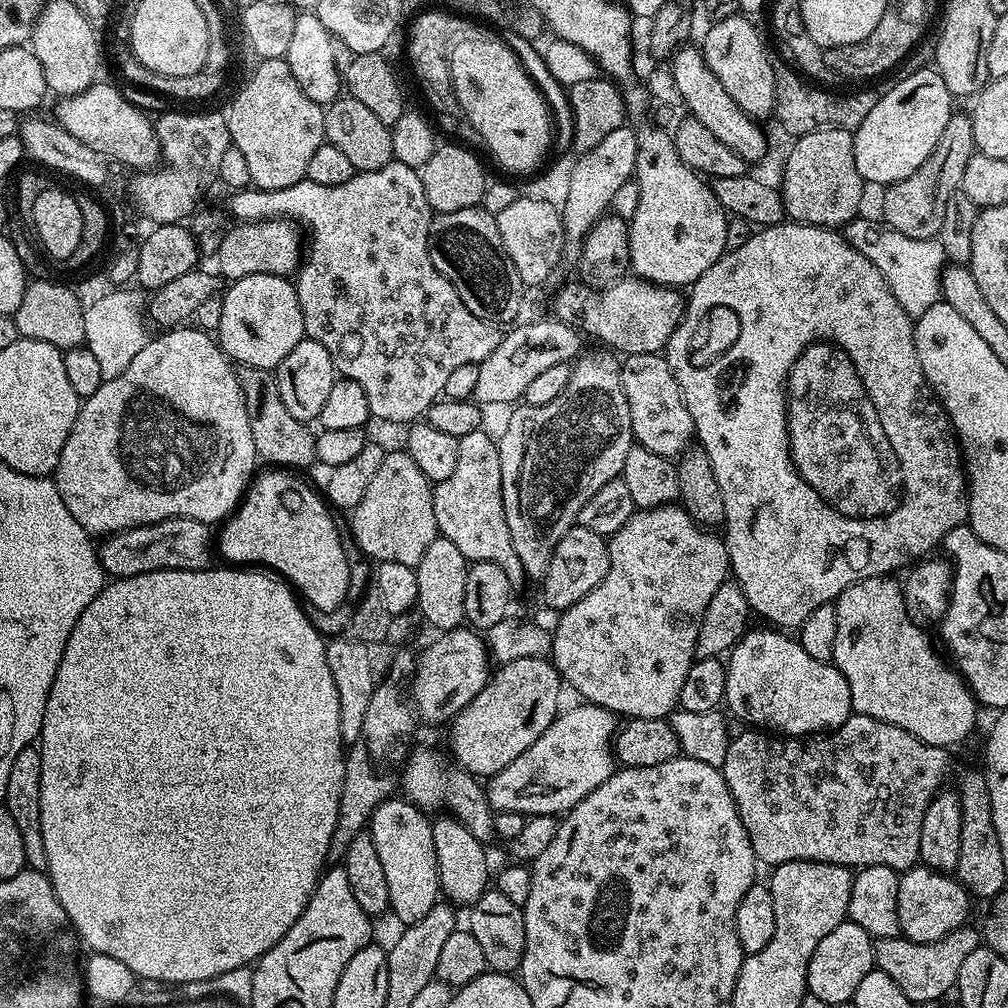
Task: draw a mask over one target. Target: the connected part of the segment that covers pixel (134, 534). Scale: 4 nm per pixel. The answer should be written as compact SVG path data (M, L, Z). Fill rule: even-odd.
M170 518L157 524L142 524L138 528L127 528L121 532L113 532L111 536L101 539L98 544L100 565L109 577L137 576L158 570L190 570L198 572L211 565L214 540L210 538L211 527L200 520L190 518Z

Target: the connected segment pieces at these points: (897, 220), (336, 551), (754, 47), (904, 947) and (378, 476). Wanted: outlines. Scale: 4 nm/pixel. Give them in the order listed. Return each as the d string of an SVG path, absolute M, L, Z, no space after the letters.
M953 111L950 122L946 122L946 130L938 146L934 146L930 158L926 158L926 162L922 162L922 166L918 166L918 170L914 170L910 178L902 178L897 184L889 184L883 189L883 223L895 232L906 234L906 238L931 240L939 237L946 202L950 202L950 194L960 191L966 162L970 162L975 152L971 115L967 111Z
M268 470L265 476L259 476L249 483L238 507L223 521L220 540L218 536L219 555L221 552L232 566L263 566L287 581L318 611L334 611L348 600L350 586L336 516L319 495L316 497L296 477L299 475L288 470Z
M743 14L715 21L704 36L702 51L718 82L726 86L726 94L738 102L745 114L753 118L771 117L776 106L776 83L772 69L774 60L768 57L768 48L759 30L752 24L755 23Z
M971 926L956 928L950 934L925 944L906 940L903 935L899 935L875 941L874 964L879 971L894 978L898 990L902 990L902 994L906 994L913 1005L920 1006L931 1000L940 1000L955 989L956 975L958 970L962 970L962 962L970 955L970 950L981 947L981 944L981 933L977 929L975 932Z
M406 450L385 451L382 466L370 481L362 502L350 509L352 533L358 546L372 562L402 562L415 565L426 554L426 546L438 535L434 522L433 485L418 470Z

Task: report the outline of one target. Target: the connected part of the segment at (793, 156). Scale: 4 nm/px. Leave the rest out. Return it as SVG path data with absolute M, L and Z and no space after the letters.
M844 128L834 130L814 130L805 136L797 136L791 141L792 149L784 160L784 177L778 180L780 196L784 199L784 211L789 221L798 224L812 224L816 228L839 229L849 220L857 219L860 199L864 196L866 182L858 174L854 162L853 133Z

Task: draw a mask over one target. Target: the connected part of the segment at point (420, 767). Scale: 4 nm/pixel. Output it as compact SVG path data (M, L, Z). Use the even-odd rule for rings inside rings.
M416 748L408 765L403 765L399 787L404 788L403 795L417 808L431 810L440 808L445 804L447 811L460 820L482 842L488 842L494 836L494 809L488 802L487 791L482 787L481 781L475 776L468 775L463 768L453 767L453 772L448 772L446 765L440 761L436 752L428 748Z

